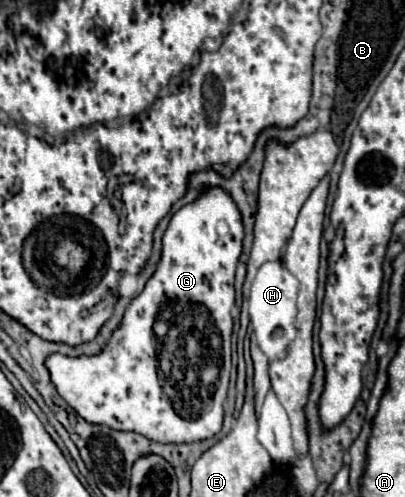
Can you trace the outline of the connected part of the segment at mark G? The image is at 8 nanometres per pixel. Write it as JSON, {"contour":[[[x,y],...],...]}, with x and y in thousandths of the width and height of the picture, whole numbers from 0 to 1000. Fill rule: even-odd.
{"contour":[[[506,376],[477,408],[462,408],[422,437],[417,457],[402,473],[398,521],[388,529],[383,549],[363,565],[358,581],[319,610],[294,658],[274,670],[274,682],[249,702],[249,710],[200,714],[200,718],[165,718],[151,710],[126,710],[111,722],[111,738],[121,746],[126,771],[136,775],[141,791],[205,843],[220,843],[225,851],[259,851],[294,867],[338,867],[378,887],[398,887],[398,891],[486,887],[486,883],[511,883],[511,879],[526,879],[531,871],[541,871],[546,851],[551,851],[551,813],[560,801],[573,740],[570,680],[578,656],[573,624],[580,618],[575,561],[580,561],[580,537],[585,537],[585,525],[595,513],[595,489],[600,489],[600,437],[595,437],[585,408],[575,408],[570,392],[560,384],[551,384],[546,376]],[[388,618],[393,622],[437,618],[442,634],[457,634],[467,626],[467,658],[472,658],[472,674],[481,678],[481,694],[486,694],[486,702],[477,710],[481,738],[491,730],[506,730],[506,714],[511,714],[511,722],[536,722],[536,738],[546,738],[546,710],[551,712],[551,736],[546,755],[536,763],[536,779],[531,779],[516,811],[506,811],[506,819],[496,819],[501,831],[486,843],[442,839],[432,831],[432,823],[422,819],[415,797],[398,787],[398,767],[388,763],[388,710],[378,698],[378,634],[388,634]]]}

